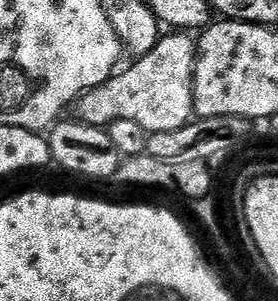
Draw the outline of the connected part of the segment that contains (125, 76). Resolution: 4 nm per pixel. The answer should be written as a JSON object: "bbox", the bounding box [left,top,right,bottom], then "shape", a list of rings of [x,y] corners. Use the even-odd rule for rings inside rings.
{"bbox":[77,33,197,131],"shape":[[[167,33],[149,53],[138,56],[128,71],[120,70],[100,87],[83,92],[77,100],[78,118],[91,127],[110,128],[117,121],[133,121],[146,131],[176,131],[192,122],[193,77],[197,43],[187,33]]]}

